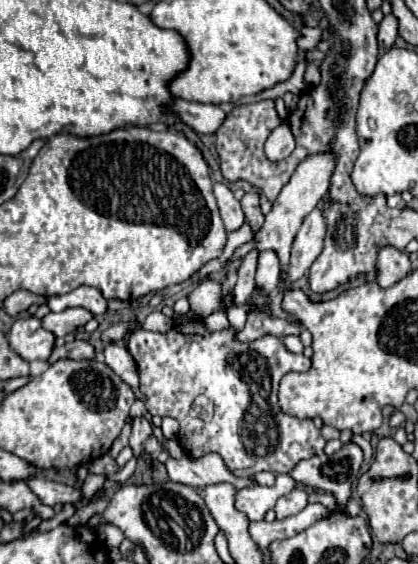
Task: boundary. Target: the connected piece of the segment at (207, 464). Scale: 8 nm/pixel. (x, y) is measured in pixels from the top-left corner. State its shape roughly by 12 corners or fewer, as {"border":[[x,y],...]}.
{"border":[[217,453],[167,459],[171,481],[203,489],[213,483],[253,485],[235,477]]}

